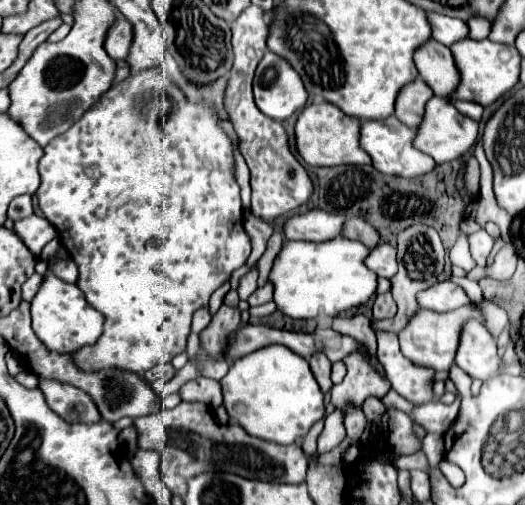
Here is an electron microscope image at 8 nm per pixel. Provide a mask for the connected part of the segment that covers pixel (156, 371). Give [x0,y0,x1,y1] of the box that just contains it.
[143,364,175,384]

